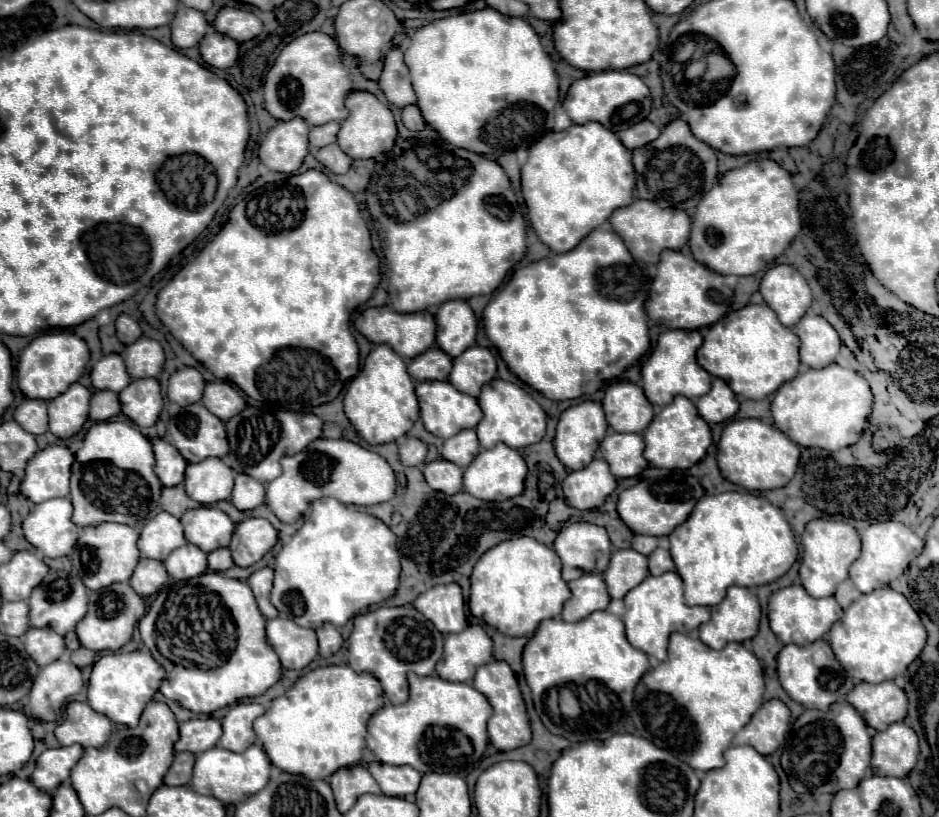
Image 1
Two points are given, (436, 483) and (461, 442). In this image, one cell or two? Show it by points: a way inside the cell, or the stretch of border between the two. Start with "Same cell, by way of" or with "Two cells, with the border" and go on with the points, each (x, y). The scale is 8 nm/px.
Two cells, with the border (439, 455), (441, 455), (444, 459), (451, 461), (452, 463), (458, 464), (458, 467), (462, 467), (463, 470)

